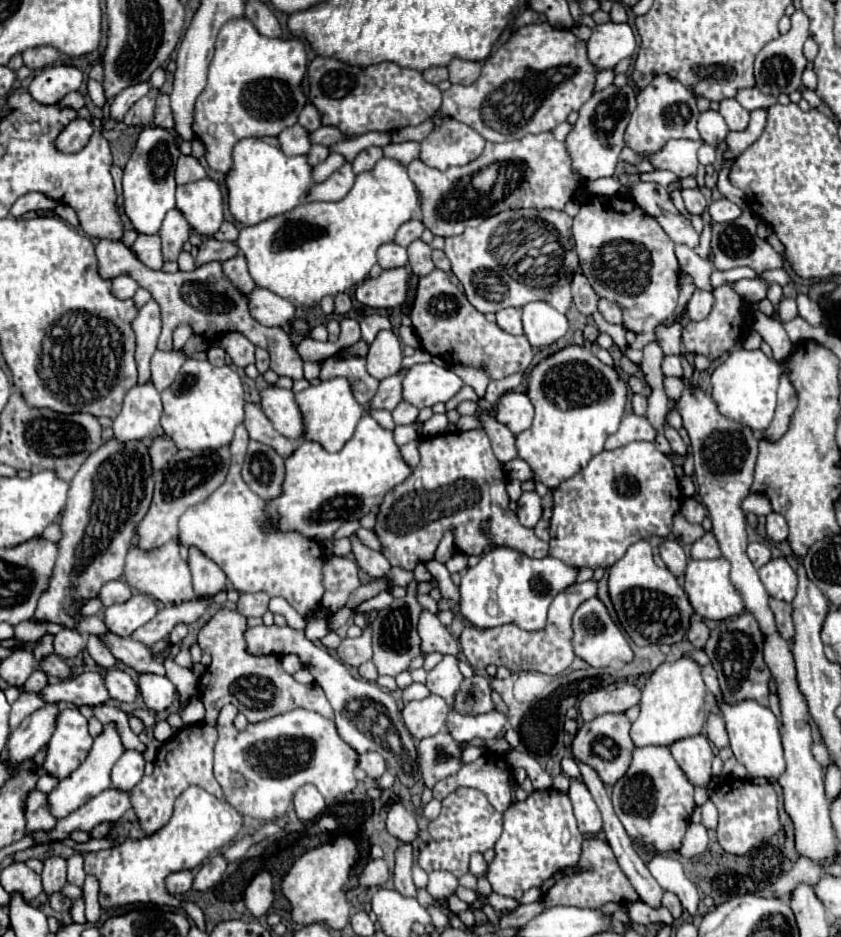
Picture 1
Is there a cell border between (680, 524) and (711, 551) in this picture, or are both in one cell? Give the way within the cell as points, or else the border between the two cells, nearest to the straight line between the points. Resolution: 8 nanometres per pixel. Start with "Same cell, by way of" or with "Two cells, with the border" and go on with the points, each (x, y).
Two cells, with the border (689, 547), (694, 542), (696, 542), (696, 540), (703, 538), (707, 534), (707, 532)

